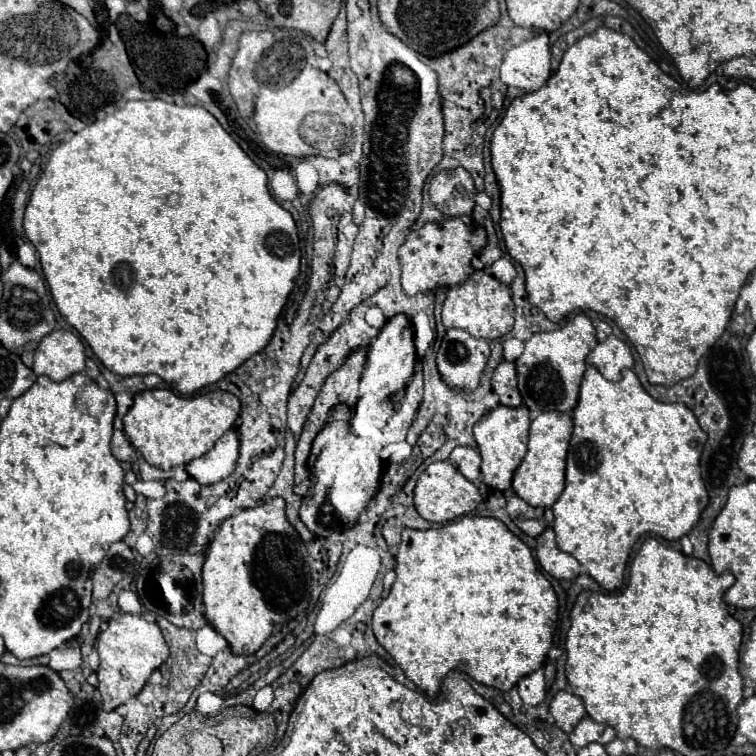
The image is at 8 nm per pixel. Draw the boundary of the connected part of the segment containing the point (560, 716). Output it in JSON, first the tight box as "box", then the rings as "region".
{"box":[550,690,584,732],"region":[[[560,690],[556,692],[556,696],[550,700],[550,714],[556,720],[556,726],[564,732],[572,732],[578,722],[584,718],[584,704],[578,696],[574,696],[572,692]]]}

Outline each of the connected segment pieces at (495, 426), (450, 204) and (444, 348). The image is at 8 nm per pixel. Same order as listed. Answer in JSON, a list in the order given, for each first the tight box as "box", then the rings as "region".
[{"box":[474,406,530,492],"region":[[[498,406],[494,412],[486,414],[476,426],[474,426],[474,438],[478,444],[478,452],[482,456],[482,482],[490,486],[496,492],[510,492],[512,490],[512,478],[516,476],[516,466],[524,460],[524,454],[528,452],[528,428],[530,418],[526,408],[510,408],[510,406]]]},{"box":[430,168,476,218],"region":[[[464,168],[444,170],[430,184],[430,198],[448,218],[472,216],[476,206],[476,186]]]},{"box":[438,328,490,388],"region":[[[452,328],[438,348],[438,370],[454,388],[474,388],[490,358],[490,340],[474,338],[466,330]]]}]

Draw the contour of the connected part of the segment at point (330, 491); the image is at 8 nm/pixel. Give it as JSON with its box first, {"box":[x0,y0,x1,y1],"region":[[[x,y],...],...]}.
{"box":[300,404,386,536],"region":[[[336,404],[330,408],[328,422],[316,434],[306,460],[310,478],[308,496],[300,504],[302,522],[316,536],[330,536],[332,532],[344,532],[356,526],[362,512],[366,512],[382,488],[386,460],[382,460],[360,436],[352,430],[352,406]]]}

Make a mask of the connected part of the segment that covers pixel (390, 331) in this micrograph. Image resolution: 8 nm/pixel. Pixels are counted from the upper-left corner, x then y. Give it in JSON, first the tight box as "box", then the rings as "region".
{"box":[360,314,416,400],"region":[[[396,314],[388,318],[388,324],[380,330],[380,334],[370,342],[370,354],[368,354],[368,366],[364,370],[364,376],[360,380],[360,396],[368,400],[380,400],[396,390],[402,390],[408,384],[408,378],[416,364],[416,338],[412,320],[408,314]]]}

